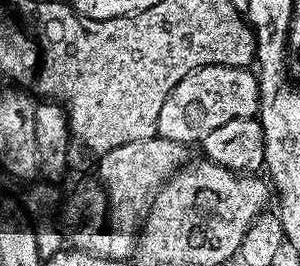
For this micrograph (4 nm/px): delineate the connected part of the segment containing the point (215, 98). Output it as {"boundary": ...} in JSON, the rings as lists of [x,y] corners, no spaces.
{"boundary":[[[213,65],[203,67],[178,81],[174,89],[170,89],[170,97],[166,97],[166,102],[162,105],[162,113],[158,113],[157,136],[166,141],[178,141],[185,145],[199,144],[206,137],[206,133],[211,133],[213,129],[219,129],[226,125],[226,121],[235,121],[238,117],[257,118],[260,110],[260,86],[255,74],[247,67],[223,67]]]}

